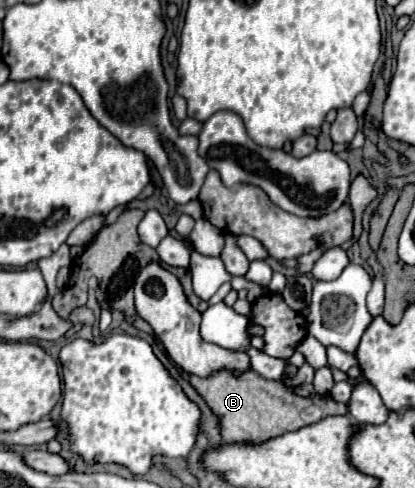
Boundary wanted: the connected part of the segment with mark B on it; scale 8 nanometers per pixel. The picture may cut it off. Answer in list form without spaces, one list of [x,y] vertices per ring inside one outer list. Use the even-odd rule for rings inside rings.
[[[249,370],[241,376],[233,376],[229,372],[217,372],[209,378],[189,376],[193,388],[203,396],[209,404],[211,412],[219,418],[221,438],[225,442],[263,442],[267,438],[281,436],[291,430],[299,430],[309,422],[317,422],[325,416],[341,416],[347,414],[347,406],[335,402],[331,396],[311,396],[303,398],[285,388],[277,380],[265,380],[257,372]],[[303,410],[315,410],[315,420],[303,420]]]

